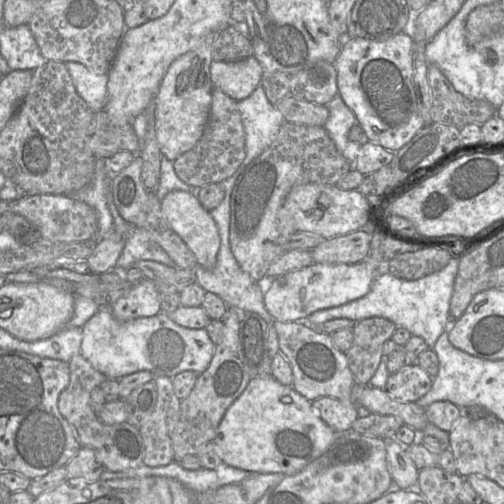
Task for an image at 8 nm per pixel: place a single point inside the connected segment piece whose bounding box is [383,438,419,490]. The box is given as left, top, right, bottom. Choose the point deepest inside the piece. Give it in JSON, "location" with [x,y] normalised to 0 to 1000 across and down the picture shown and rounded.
{"location":[798,933]}

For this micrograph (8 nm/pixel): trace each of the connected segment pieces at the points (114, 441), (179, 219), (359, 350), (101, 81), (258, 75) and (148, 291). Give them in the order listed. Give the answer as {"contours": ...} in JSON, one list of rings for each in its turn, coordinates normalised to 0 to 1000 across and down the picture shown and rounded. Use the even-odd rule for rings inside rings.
{"contours":[[[[161,702],[145,706],[135,722],[139,756],[117,788],[115,810],[121,823],[141,843],[161,885],[188,895],[190,909],[206,933],[234,937],[286,923],[286,881],[276,849],[252,837],[208,841],[196,833],[179,804],[181,776],[196,768],[212,748],[190,734]]],[[[339,379],[319,397],[319,419],[339,454],[363,476],[389,512],[393,528],[421,534],[437,492],[433,452],[415,419],[395,401],[387,381]]],[[[736,629],[706,639],[700,681],[685,698],[690,728],[706,762],[732,762],[760,708],[758,690],[788,647],[760,629]]],[[[127,123],[155,188],[187,224],[206,220],[214,147],[190,147],[155,123]]],[[[504,111],[464,123],[423,119],[417,131],[425,175],[466,200],[492,194],[518,167],[522,145],[518,127]]],[[[284,554],[218,609],[222,625],[236,637],[308,627],[319,619],[315,585],[310,563]]]]}

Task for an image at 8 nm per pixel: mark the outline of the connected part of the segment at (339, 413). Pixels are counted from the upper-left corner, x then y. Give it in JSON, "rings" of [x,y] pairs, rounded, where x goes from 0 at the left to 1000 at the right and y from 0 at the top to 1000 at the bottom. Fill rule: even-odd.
{"rings":[[[635,788],[617,798],[637,833],[669,859],[696,851],[710,829],[708,804],[661,788]]]}

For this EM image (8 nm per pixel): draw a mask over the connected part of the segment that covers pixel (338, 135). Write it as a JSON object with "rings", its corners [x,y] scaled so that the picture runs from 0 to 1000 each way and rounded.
{"rings":[[[673,187],[647,210],[653,218],[653,232],[641,252],[665,284],[669,298],[696,325],[696,335],[702,335],[708,308],[718,288],[710,282],[694,280],[690,266],[694,256],[710,246],[708,236]]]}

